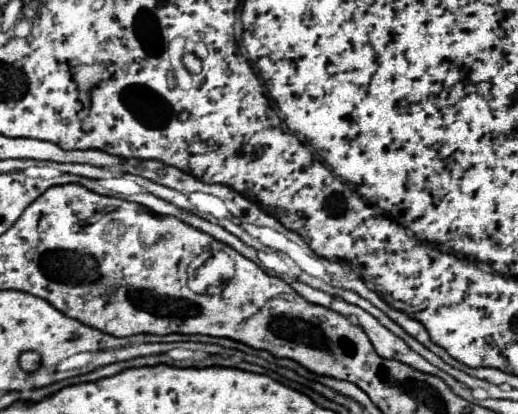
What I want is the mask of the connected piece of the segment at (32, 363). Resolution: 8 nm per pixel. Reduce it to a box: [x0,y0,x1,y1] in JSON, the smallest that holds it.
[19,351,39,371]

